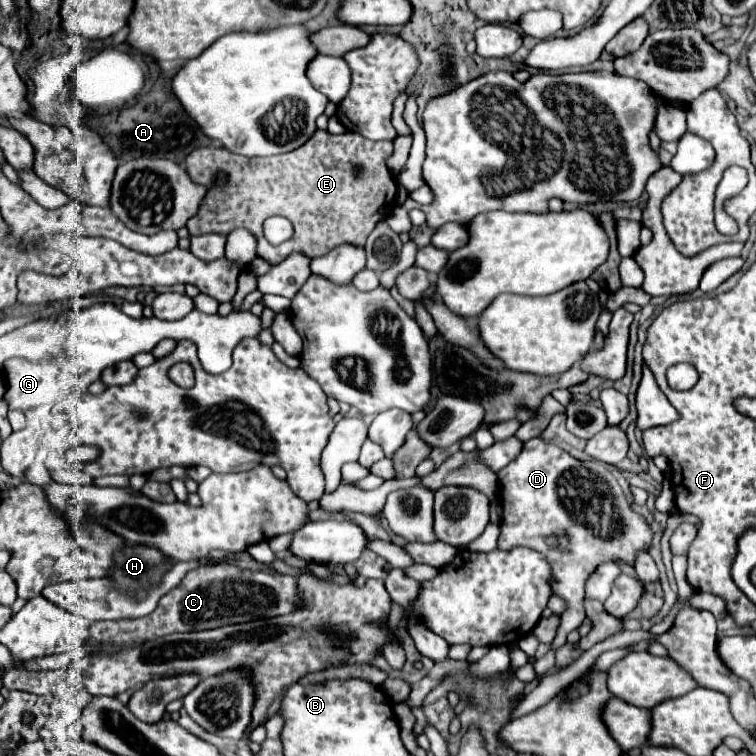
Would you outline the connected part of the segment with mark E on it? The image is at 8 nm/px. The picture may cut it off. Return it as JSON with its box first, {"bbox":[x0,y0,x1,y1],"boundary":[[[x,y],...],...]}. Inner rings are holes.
{"bbox":[186,131,396,265],"boundary":[[[316,131],[308,143],[296,151],[264,159],[234,155],[220,145],[198,147],[186,157],[186,171],[192,181],[206,185],[208,193],[186,227],[190,235],[228,235],[234,227],[244,227],[258,237],[258,257],[270,265],[284,261],[290,253],[322,257],[344,243],[364,247],[370,231],[386,217],[386,195],[388,213],[396,205],[396,183],[386,167],[392,149],[392,141],[368,141],[352,131],[342,135]],[[354,165],[364,167],[362,175],[354,175]],[[220,171],[228,179],[224,185],[214,183]],[[272,215],[288,217],[294,225],[294,235],[276,247],[270,245],[262,233],[264,221]]]}

